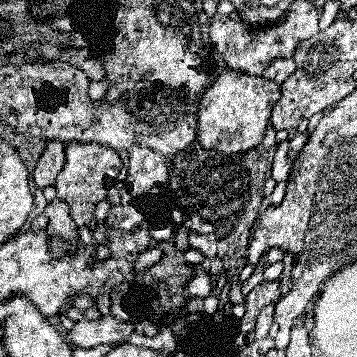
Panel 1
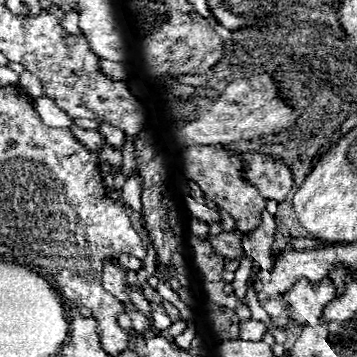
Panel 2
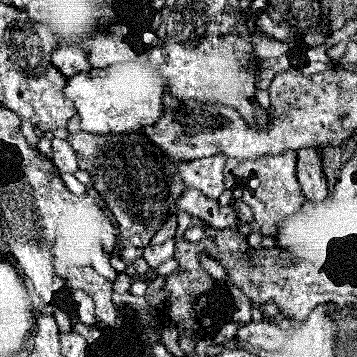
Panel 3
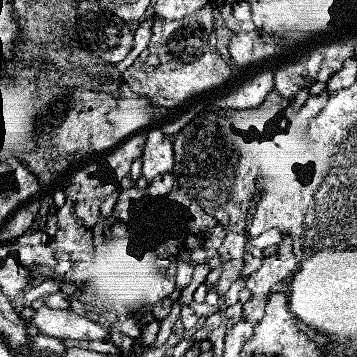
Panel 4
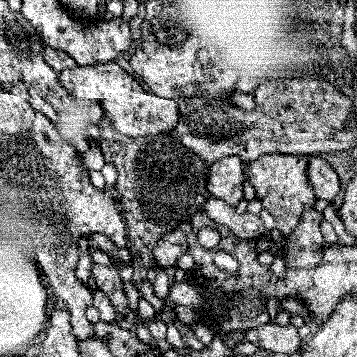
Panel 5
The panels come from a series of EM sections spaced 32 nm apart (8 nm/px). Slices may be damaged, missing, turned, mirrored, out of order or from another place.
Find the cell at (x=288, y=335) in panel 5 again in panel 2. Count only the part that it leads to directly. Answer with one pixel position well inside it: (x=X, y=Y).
(x=239, y=353)

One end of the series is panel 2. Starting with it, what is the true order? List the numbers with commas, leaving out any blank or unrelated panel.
2, 4, 5, 1, 3

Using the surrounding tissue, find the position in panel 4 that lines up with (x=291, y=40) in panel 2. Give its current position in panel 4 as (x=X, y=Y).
(x=67, y=63)

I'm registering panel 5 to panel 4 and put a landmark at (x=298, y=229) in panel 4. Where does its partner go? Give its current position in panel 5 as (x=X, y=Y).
(x=74, y=233)

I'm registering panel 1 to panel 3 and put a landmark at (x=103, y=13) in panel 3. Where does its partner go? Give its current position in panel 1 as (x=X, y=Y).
(x=256, y=17)

